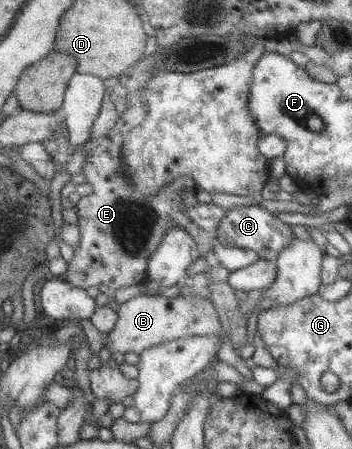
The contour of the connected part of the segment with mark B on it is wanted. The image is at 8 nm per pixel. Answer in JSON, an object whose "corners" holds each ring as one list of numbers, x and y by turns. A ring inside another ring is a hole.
{"corners":[[140,293,130,298,129,300,119,304,118,311,117,311,117,321,115,323,115,327,112,331,107,333,108,334,107,339,103,339,103,347,106,347,111,353,114,351,119,351,119,353,124,354,124,353,127,353,128,351,132,351,133,353,140,354,143,350,151,346,159,345,161,344,161,342,166,342,169,340,179,339,179,338,188,337,188,336,199,337,199,336,219,334,221,333,220,331,221,325,222,324,218,321,218,316,216,311,214,310,212,303,208,299,206,300,205,298,201,298,199,296,193,296,193,298,179,298,179,297,165,298,165,297,161,297,157,295,152,296,145,293]]}

